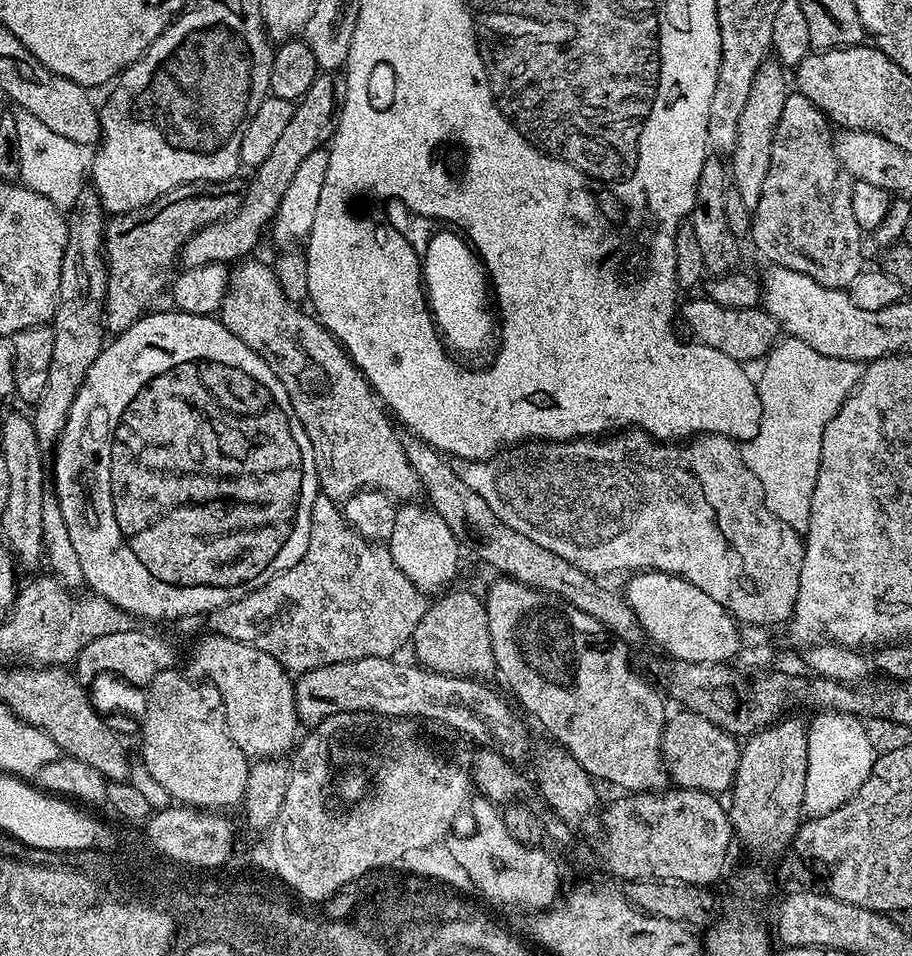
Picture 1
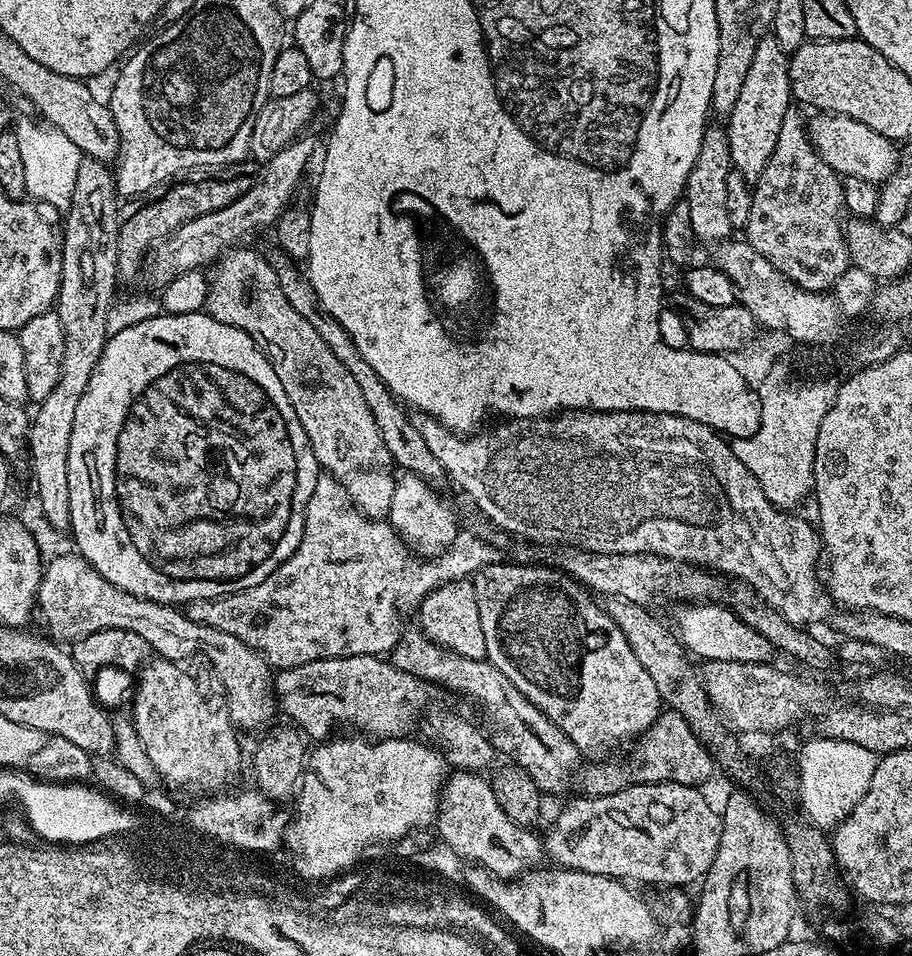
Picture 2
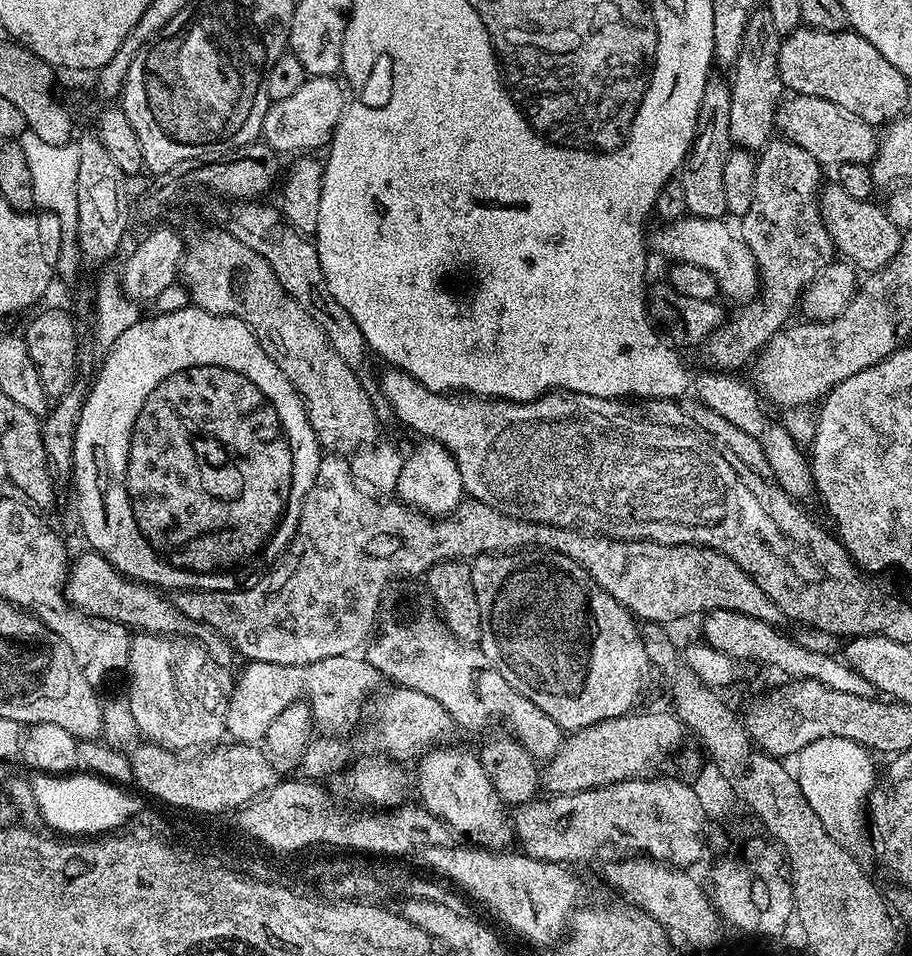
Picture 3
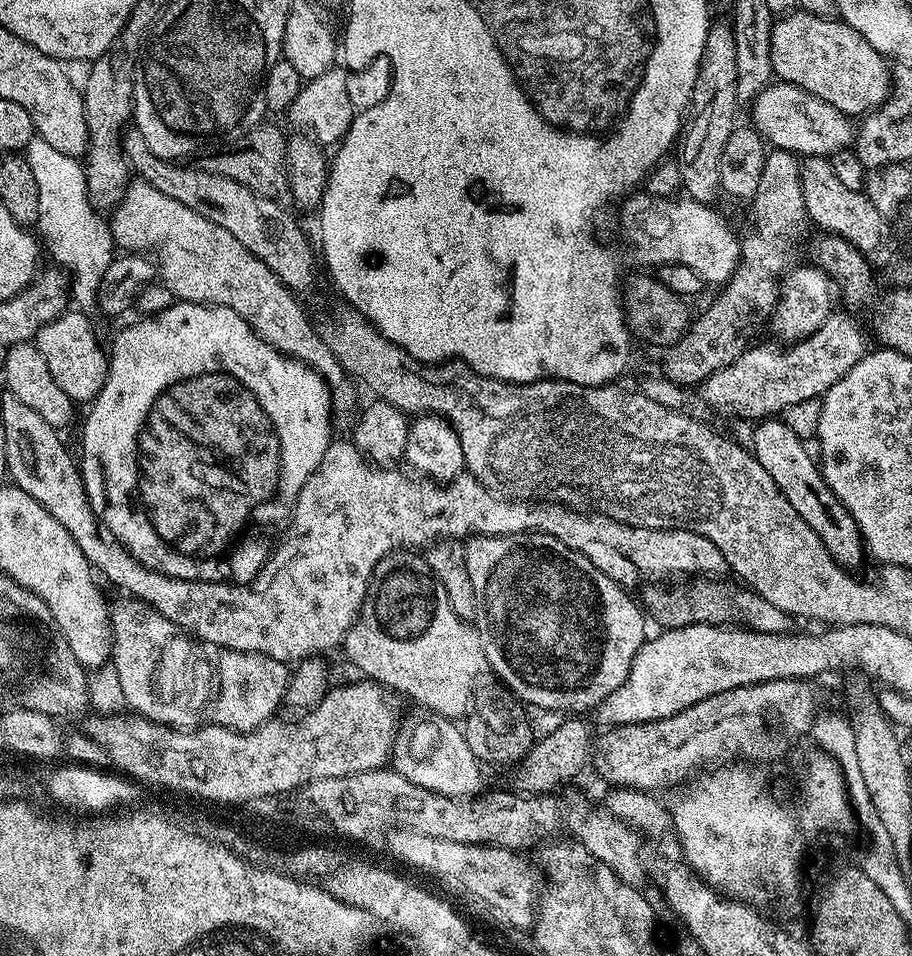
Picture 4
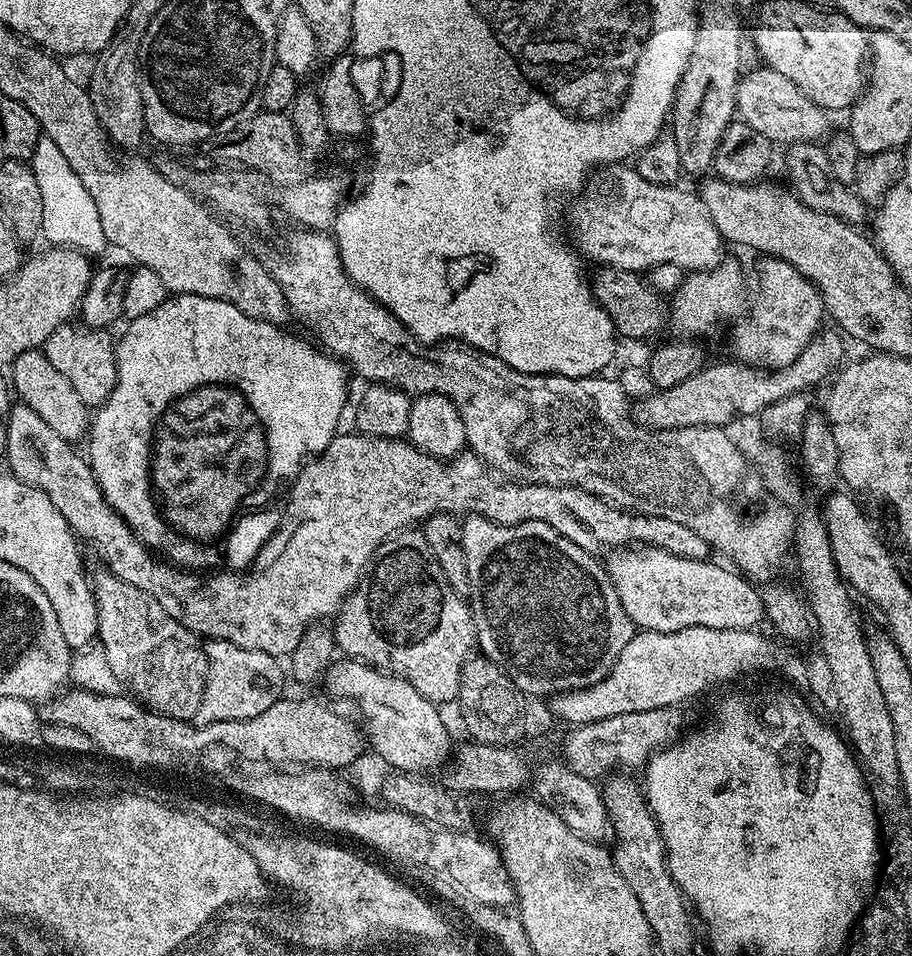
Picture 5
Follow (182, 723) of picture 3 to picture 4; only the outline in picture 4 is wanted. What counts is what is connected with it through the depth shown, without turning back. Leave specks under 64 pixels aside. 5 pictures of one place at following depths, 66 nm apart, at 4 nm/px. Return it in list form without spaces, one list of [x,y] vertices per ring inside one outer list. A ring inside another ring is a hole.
[[[124,598],[121,604],[113,603],[112,655],[110,663],[118,670],[118,682],[126,693],[128,708],[137,716],[145,716],[168,728],[191,730],[201,723],[200,711],[209,707],[214,696],[214,664],[204,657],[205,649],[183,628],[158,614],[149,604],[135,598]]]

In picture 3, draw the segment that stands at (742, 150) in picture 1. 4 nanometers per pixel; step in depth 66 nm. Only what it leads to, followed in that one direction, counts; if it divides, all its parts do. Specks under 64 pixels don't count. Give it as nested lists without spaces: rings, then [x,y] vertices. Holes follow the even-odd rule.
[[[761,6],[752,12],[746,26],[746,34],[743,35],[742,50],[735,64],[732,66],[734,76],[730,78],[731,104],[730,104],[730,132],[735,145],[749,150],[760,150],[769,143],[771,132],[775,131],[776,112],[785,93],[784,83],[781,82],[778,70],[778,54],[780,53],[780,41],[782,34],[776,31],[774,22],[771,21],[770,12],[766,6]]]

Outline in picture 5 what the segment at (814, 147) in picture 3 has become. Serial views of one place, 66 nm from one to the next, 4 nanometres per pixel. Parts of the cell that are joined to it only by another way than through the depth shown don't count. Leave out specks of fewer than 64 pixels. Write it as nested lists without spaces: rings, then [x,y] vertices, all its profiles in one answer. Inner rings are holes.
[[[759,66],[753,72],[745,71],[740,78],[738,94],[736,95],[736,116],[746,122],[746,126],[754,126],[766,138],[772,140],[773,145],[787,146],[790,144],[810,144],[820,142],[829,135],[829,113],[820,108],[790,78],[778,74],[778,70],[767,66]]]

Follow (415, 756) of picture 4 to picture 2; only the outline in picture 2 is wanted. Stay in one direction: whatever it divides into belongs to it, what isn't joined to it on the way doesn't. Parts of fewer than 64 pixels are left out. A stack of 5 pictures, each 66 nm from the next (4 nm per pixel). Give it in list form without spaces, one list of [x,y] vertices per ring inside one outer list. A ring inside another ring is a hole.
[[[464,770],[453,771],[442,785],[434,828],[440,834],[439,839],[465,863],[482,867],[500,879],[515,879],[545,861],[543,839],[529,827],[520,827],[507,817],[491,783],[487,779],[484,781],[484,778]]]

